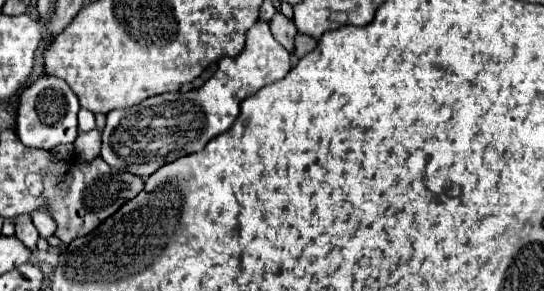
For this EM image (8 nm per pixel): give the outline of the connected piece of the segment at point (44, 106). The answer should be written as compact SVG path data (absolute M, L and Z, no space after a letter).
M43 75L21 95L17 109L17 135L23 145L35 149L53 149L61 143L73 143L79 133L77 111L79 111L79 99L71 91L71 87L61 79Z

